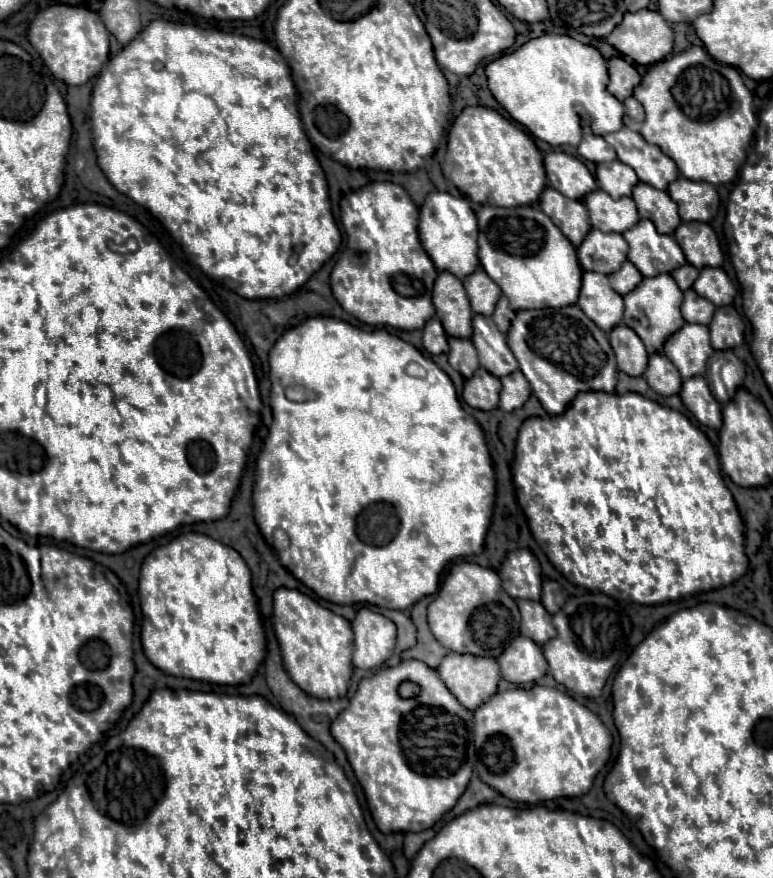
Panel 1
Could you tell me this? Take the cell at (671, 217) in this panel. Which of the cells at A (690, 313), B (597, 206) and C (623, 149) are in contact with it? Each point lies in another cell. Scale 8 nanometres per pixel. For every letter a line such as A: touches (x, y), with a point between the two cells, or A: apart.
A: apart
B: touches (635, 206)
C: touches (651, 185)

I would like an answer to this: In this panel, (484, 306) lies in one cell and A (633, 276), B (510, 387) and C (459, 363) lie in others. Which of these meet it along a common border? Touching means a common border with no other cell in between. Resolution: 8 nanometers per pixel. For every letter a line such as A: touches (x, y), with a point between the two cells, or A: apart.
A: apart
B: apart
C: apart

